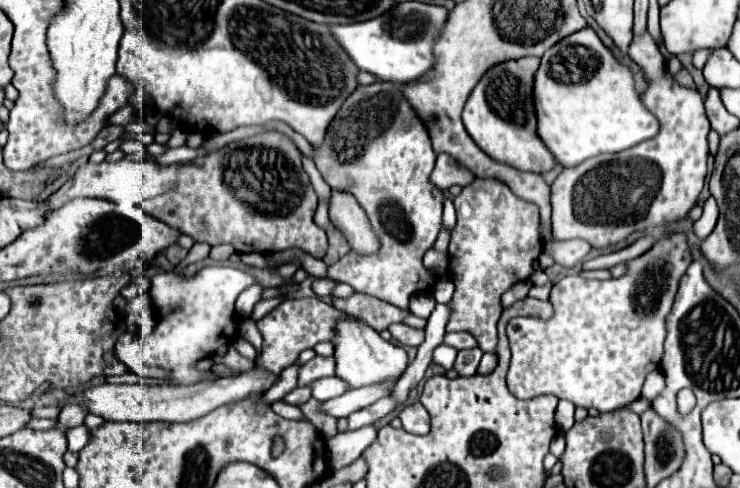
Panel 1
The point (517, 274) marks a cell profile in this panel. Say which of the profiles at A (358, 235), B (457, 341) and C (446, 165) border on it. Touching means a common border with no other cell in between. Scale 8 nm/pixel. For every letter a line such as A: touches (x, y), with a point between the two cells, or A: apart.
A: apart
B: touches (468, 333)
C: touches (470, 182)

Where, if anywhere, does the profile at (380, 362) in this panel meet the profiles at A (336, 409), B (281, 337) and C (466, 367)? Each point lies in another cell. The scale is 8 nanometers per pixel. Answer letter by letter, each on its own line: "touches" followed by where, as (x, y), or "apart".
A: touches (369, 385)
B: touches (336, 326)
C: apart

